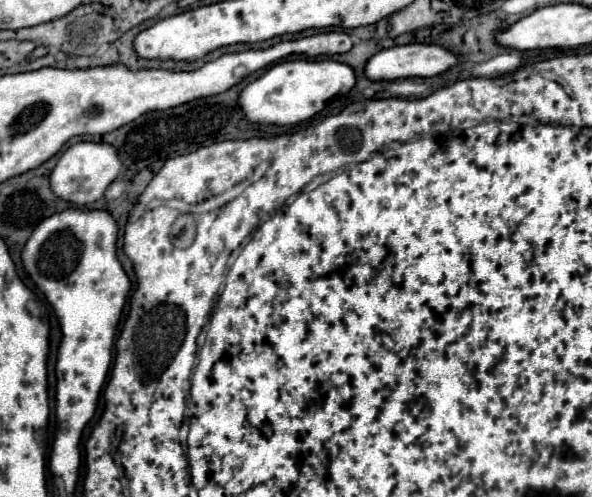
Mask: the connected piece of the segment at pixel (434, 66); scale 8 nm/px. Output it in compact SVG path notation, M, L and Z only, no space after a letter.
M398 45L374 53L364 67L364 75L370 81L434 77L456 63L458 59L440 45Z

